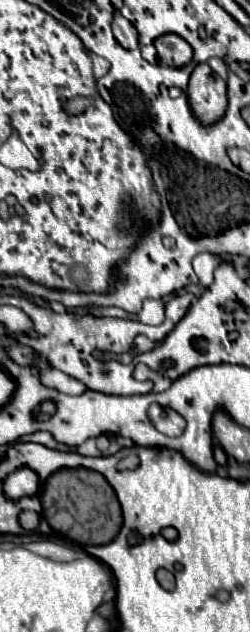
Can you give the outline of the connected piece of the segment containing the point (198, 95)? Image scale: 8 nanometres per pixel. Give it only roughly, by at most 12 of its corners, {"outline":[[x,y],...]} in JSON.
{"outline":[[200,63],[188,103],[202,125],[226,111],[226,81]]}

